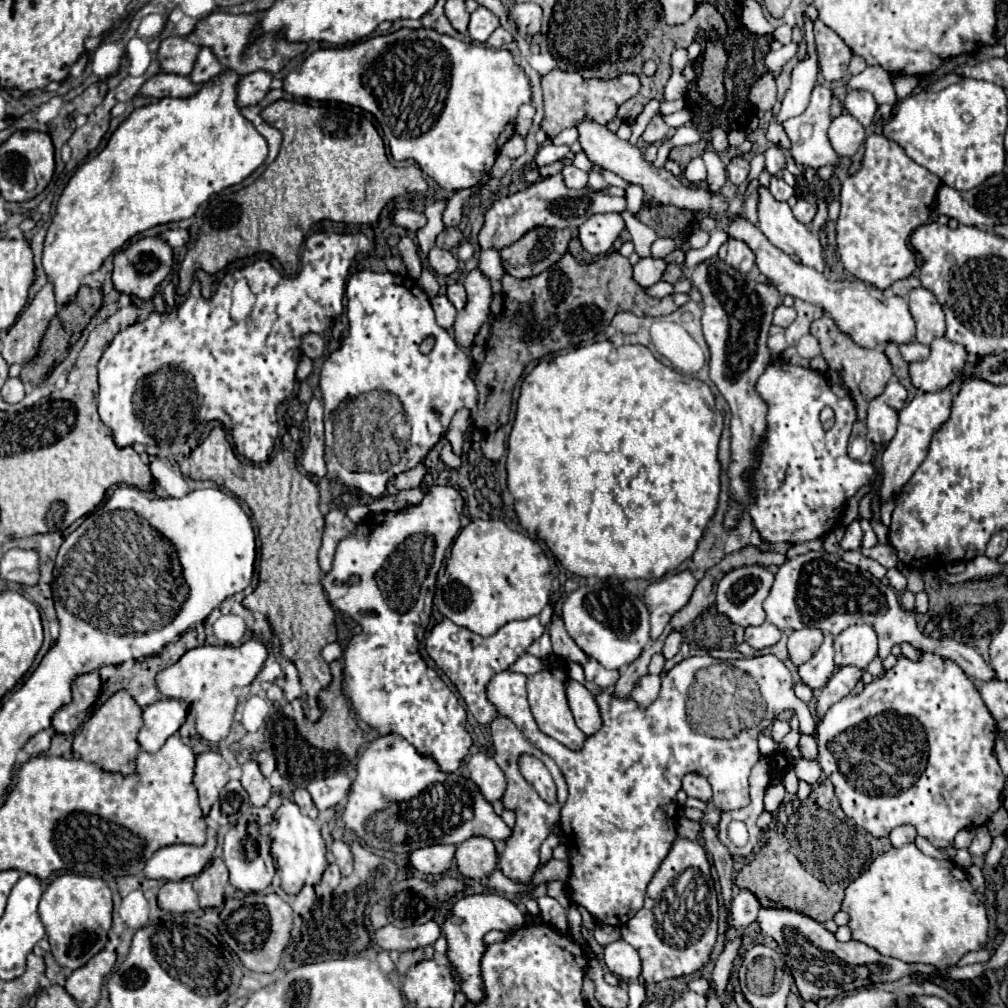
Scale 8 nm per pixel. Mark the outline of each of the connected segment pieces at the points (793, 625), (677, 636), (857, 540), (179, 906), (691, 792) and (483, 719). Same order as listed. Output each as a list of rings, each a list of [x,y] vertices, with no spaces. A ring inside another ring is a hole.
[[[808,552],[804,556],[786,560],[778,568],[772,590],[764,600],[764,612],[766,620],[778,626],[780,630],[818,628],[836,636],[850,624],[868,624],[878,634],[878,656],[882,660],[890,654],[892,646],[908,642],[920,652],[932,652],[936,656],[956,662],[974,680],[984,682],[994,678],[992,668],[988,668],[988,664],[974,648],[964,646],[952,638],[936,638],[922,634],[914,614],[900,606],[894,588],[884,586],[870,572],[844,562],[838,554]]]
[[[672,632],[672,634],[666,638],[666,642],[664,642],[664,646],[662,646],[662,654],[664,654],[666,660],[670,660],[670,658],[680,650],[680,642],[682,642],[682,632]]]
[[[854,520],[848,528],[846,528],[846,534],[840,542],[840,548],[842,550],[860,550],[860,544],[862,544],[862,528],[860,528],[860,522]]]
[[[190,878],[178,882],[166,882],[158,892],[158,906],[168,912],[196,912],[198,894]]]
[[[688,774],[688,776],[684,776],[682,790],[688,796],[694,796],[694,798],[704,800],[704,802],[712,800],[712,788],[710,788],[708,780],[704,780],[704,776],[700,776],[700,774]]]
[[[536,616],[526,618],[526,620],[508,622],[496,634],[492,634],[488,638],[468,632],[466,628],[460,628],[444,618],[430,630],[430,634],[426,638],[426,652],[436,662],[436,666],[452,680],[452,684],[464,698],[464,702],[466,702],[470,714],[476,718],[476,722],[488,724],[490,720],[494,720],[498,716],[498,712],[492,708],[492,704],[488,704],[486,696],[484,696],[484,688],[486,688],[488,680],[496,672],[506,670],[512,664],[512,660],[516,660],[516,656],[522,656],[526,652],[526,648],[532,642],[536,642],[544,632],[546,632],[546,628],[540,624],[540,620]]]

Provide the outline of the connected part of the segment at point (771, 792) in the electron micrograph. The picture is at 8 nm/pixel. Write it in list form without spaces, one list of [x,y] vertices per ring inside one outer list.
[[[778,784],[778,786],[770,786],[770,788],[766,790],[766,794],[764,794],[766,810],[768,810],[768,812],[774,812],[774,810],[780,806],[782,798],[784,798],[784,786],[782,786],[782,784]]]

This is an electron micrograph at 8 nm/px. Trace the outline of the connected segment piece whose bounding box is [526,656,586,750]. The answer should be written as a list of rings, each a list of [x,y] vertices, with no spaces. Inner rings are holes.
[[[556,656],[554,662],[550,662],[544,670],[540,670],[538,674],[528,676],[526,682],[526,692],[528,692],[528,702],[530,702],[530,712],[538,724],[538,730],[550,738],[556,738],[560,744],[572,748],[572,750],[580,750],[586,736],[580,732],[580,728],[574,724],[572,712],[568,708],[568,700],[566,700],[566,682],[568,682],[568,660]]]

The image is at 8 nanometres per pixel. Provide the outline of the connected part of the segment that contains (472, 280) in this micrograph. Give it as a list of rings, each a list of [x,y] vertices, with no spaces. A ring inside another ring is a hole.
[[[480,270],[468,272],[464,278],[464,288],[468,294],[468,302],[462,312],[458,312],[454,322],[454,336],[456,344],[462,348],[472,346],[472,338],[480,330],[480,326],[490,316],[490,302],[492,302],[492,290],[486,276],[482,276]]]

